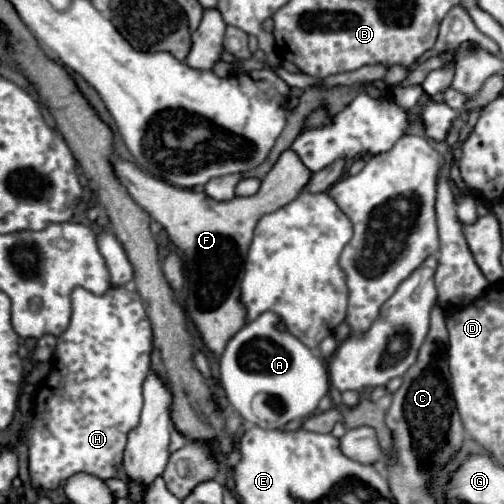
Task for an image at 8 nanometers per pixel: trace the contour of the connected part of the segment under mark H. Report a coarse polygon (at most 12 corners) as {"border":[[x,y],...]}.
{"border":[[131,288],[71,292],[25,426],[29,476],[123,468],[153,330]]}

